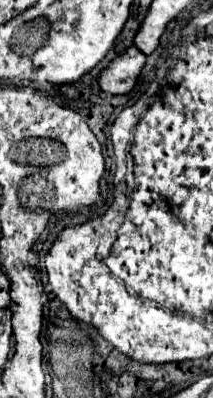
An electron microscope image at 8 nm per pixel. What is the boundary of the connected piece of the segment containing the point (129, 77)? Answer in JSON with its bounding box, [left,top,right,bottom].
[99,46,147,94]

